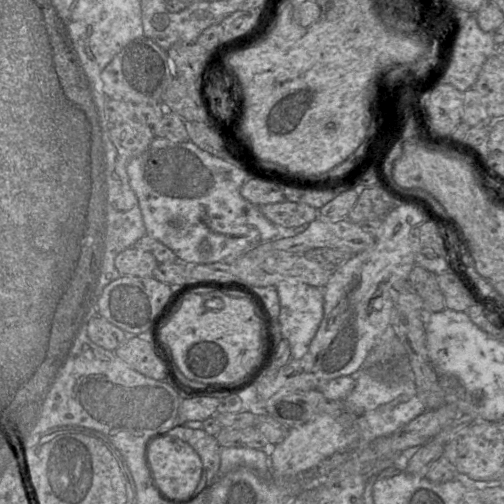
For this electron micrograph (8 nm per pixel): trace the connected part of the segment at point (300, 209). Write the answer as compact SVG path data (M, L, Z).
M282 201L260 206L263 215L277 226L297 227L319 217L319 209L303 203Z

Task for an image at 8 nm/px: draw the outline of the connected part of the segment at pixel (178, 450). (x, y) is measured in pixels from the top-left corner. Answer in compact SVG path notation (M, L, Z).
M164 434L150 440L146 449L146 458L156 487L168 500L193 500L203 474L203 465L199 455L186 442Z

